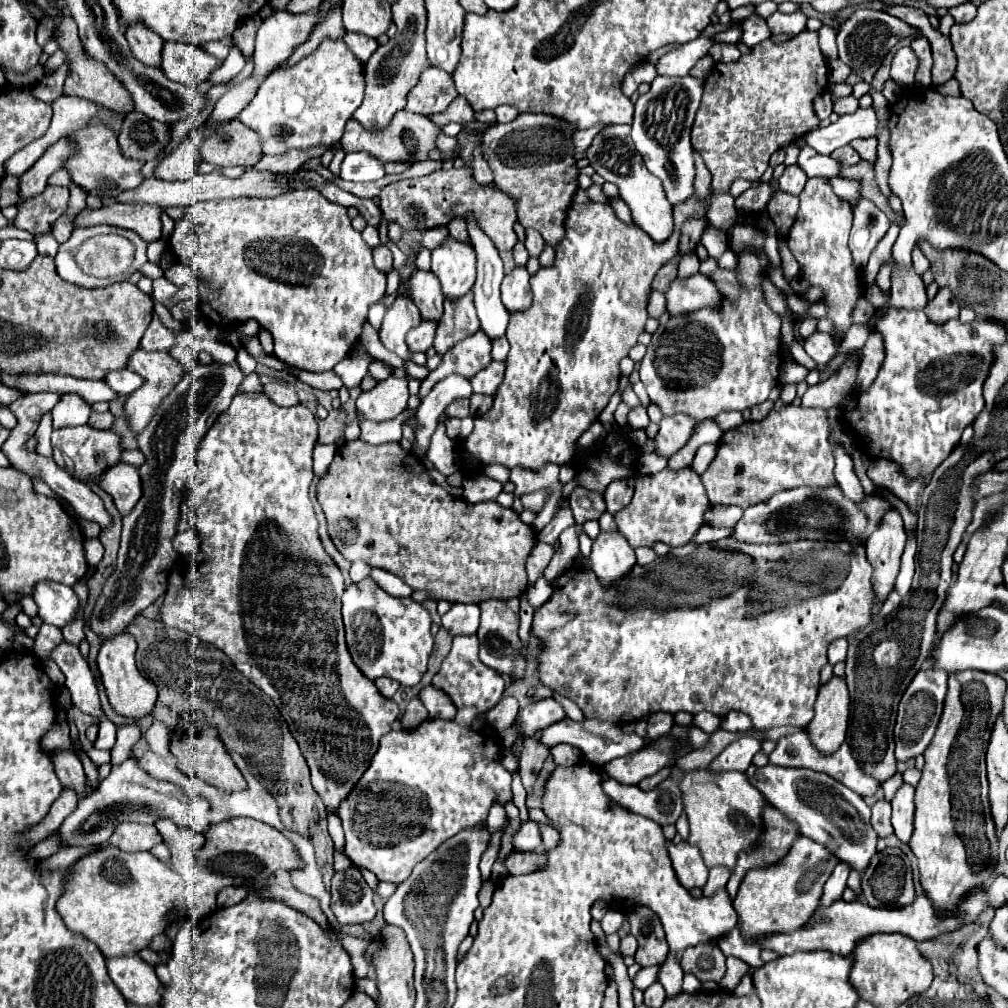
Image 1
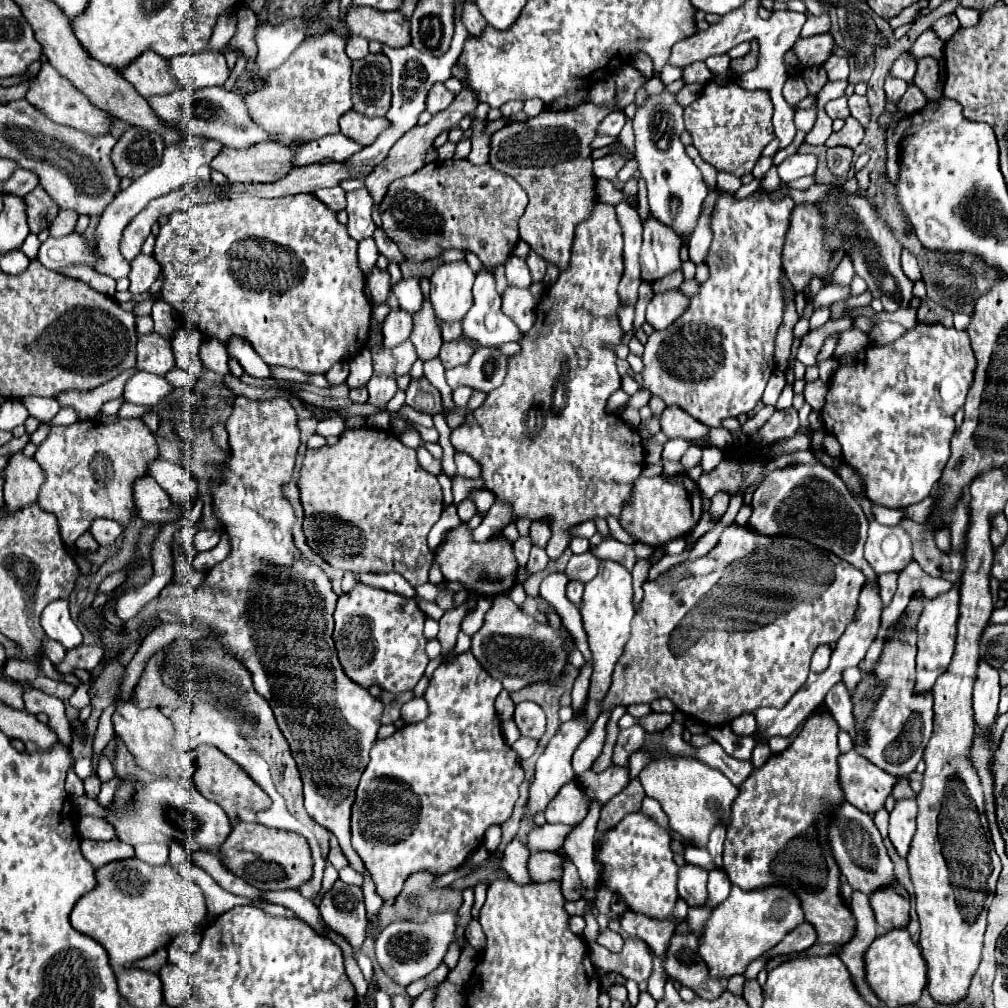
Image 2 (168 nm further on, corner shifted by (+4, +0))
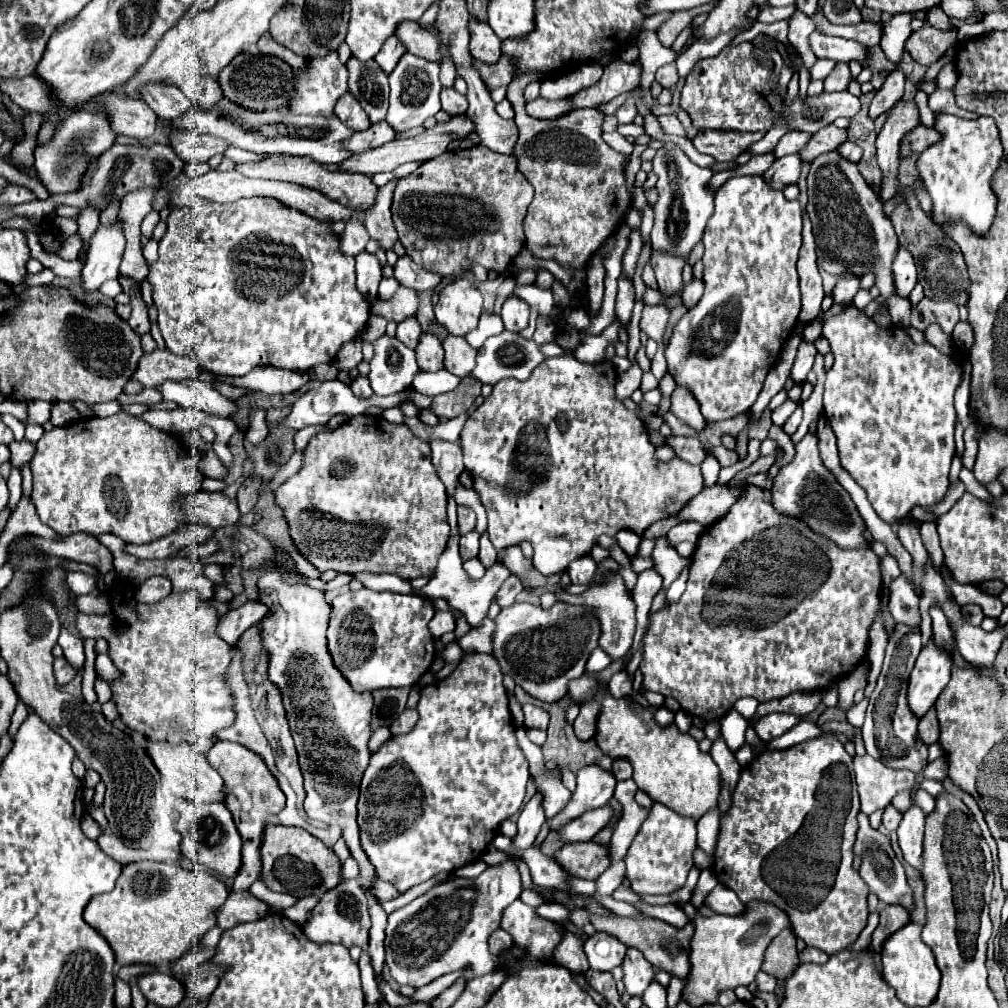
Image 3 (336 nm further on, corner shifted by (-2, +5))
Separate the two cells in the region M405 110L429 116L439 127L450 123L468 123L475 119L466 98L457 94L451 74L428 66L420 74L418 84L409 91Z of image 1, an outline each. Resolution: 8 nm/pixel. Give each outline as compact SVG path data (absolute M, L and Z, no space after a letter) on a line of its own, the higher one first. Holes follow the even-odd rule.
M428 66L420 74L418 84L409 91L405 110L429 116L442 113L458 97L451 74Z
M458 94L458 97L454 99L454 102L449 105L449 107L442 111L442 113L435 113L429 115L431 121L439 127L444 127L450 123L468 123L475 119L474 111L472 107L469 106L466 98L461 98Z

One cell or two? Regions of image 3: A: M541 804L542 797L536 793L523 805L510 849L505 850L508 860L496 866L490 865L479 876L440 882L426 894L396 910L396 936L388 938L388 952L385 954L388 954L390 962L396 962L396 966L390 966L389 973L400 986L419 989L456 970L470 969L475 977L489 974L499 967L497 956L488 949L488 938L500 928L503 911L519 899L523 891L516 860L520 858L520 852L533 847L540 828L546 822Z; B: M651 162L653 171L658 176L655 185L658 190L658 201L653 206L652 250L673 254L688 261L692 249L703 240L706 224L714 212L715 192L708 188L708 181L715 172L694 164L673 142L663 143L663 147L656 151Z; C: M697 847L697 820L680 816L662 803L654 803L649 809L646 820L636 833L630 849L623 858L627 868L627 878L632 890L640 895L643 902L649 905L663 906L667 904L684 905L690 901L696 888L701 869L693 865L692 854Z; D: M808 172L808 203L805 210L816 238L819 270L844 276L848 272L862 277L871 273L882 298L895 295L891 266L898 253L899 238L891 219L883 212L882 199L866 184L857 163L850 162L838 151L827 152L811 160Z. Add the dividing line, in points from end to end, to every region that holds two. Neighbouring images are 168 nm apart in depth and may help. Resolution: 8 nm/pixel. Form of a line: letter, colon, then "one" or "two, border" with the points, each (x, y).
A: one
B: one
C: two, border (693, 865), (687, 872), (682, 885), (671, 893), (645, 893), (640, 895)
D: one

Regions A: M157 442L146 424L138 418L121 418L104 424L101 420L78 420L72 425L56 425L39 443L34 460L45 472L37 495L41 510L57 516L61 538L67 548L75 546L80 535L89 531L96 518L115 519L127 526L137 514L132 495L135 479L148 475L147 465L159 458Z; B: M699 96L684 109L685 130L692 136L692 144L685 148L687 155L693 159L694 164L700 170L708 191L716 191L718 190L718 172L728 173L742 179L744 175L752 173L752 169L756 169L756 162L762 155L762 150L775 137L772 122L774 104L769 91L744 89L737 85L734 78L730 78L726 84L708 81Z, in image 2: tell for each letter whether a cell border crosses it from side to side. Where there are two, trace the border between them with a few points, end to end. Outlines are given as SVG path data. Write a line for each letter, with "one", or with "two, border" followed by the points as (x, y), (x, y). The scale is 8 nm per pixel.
A: one
B: two, border (691, 145), (707, 162), (719, 171)

